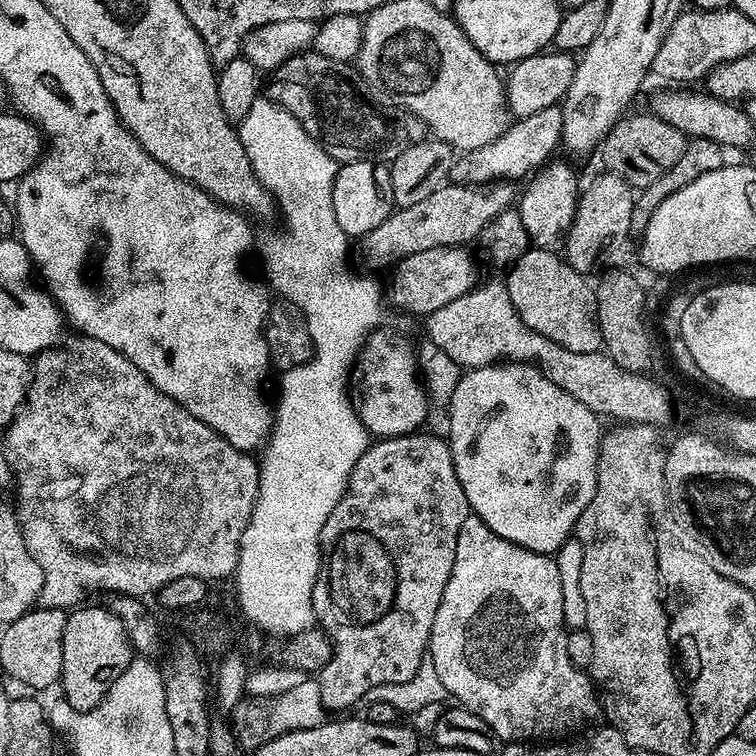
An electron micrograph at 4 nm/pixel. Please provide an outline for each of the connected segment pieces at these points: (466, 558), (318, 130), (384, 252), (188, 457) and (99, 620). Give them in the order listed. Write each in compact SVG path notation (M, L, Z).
M470 514L466 518L466 522L462 522L452 573L446 582L446 590L442 594L438 614L434 614L434 626L428 639L430 668L432 664L433 670L436 671L437 682L456 699L453 701L459 707L478 714L478 718L482 718L482 722L486 722L486 726L490 726L490 730L494 730L494 734L502 742L560 742L565 738L575 737L577 734L591 729L597 723L596 719L598 721L601 719L602 709L591 675L585 669L572 665L570 654L566 654L568 634L569 629L565 625L562 614L562 578L558 574L555 559L543 552L526 550L522 546L494 534L494 530L490 530L490 526L486 526L486 522L482 522L476 515Z
M305 50L298 53L296 56L290 57L286 62L282 62L282 66L278 66L270 76L272 81L267 81L266 84L266 96L267 99L272 100L275 104L282 105L301 124L306 130L306 134L310 134L310 138L314 138L321 146L322 150L326 150L326 154L330 154L337 162L347 162L349 160L375 160L377 162L391 162L408 147L410 143L410 137L404 133L404 124L400 120L395 120L390 113L384 112L384 108L380 104L375 104L372 101L374 92L371 87L362 79L359 71L351 63L343 60L331 60L326 58L323 54L315 50Z
M463 182L445 183L443 188L434 190L434 194L430 194L430 198L425 198L422 202L418 202L415 206L406 206L405 208L396 208L391 214L389 214L384 221L382 226L374 226L374 230L370 230L366 235L359 237L358 244L360 244L360 256L364 259L364 264L368 268L388 268L391 269L393 266L399 265L400 261L410 258L410 254L418 254L422 250L434 250L435 248L458 248L461 246L468 246L479 237L480 232L485 226L491 224L492 219L495 216L501 216L504 212L509 211L514 204L514 194L512 198L513 185L508 182L493 182L487 186L473 186Z
M86 335L76 339L80 340L72 340L68 345L65 343L35 357L27 401L3 433L2 451L6 454L11 483L16 483L14 508L20 521L20 533L24 536L28 553L38 562L38 566L42 566L44 575L39 607L75 609L83 601L80 599L87 594L88 588L144 598L147 592L159 593L160 588L166 586L166 582L174 582L174 578L197 576L209 582L224 580L227 576L229 579L240 563L240 543L260 493L257 457L230 446L222 434L206 426L206 422L194 418L194 414L190 414L190 410L186 410L177 400L162 394L162 390L158 390L158 386L154 386L154 382L150 382L150 378L146 378L134 362L130 362L130 358L118 354L118 350L106 346L106 342L98 342Z
M77 607L68 612L66 630L62 630L62 674L59 687L64 687L63 700L76 712L89 712L102 702L110 686L134 659L126 626L111 607Z

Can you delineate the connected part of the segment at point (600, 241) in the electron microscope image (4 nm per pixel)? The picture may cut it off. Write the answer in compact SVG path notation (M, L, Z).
M601 171L597 180L592 180L581 191L580 200L576 204L576 217L570 226L568 235L562 241L562 255L574 270L585 274L600 260L600 255L615 240L632 232L632 215L636 205L636 196L631 184L618 178L613 172Z

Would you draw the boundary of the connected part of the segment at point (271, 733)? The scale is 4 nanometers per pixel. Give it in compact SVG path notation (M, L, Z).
M306 678L292 690L242 699L234 719L234 732L239 743L245 749L248 747L249 750L255 750L279 736L291 736L294 730L310 730L314 726L322 726L326 722L326 709L319 683L315 679Z

